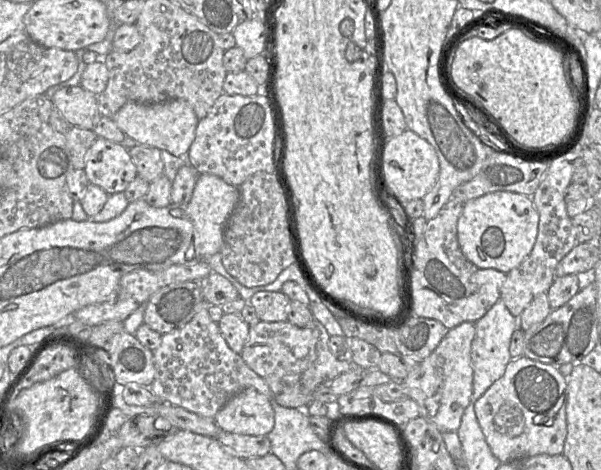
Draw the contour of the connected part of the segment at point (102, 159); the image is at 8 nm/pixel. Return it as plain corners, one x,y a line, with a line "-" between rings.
97,137
87,153
84,171
89,183
101,187
106,193
123,192
137,174
127,147

